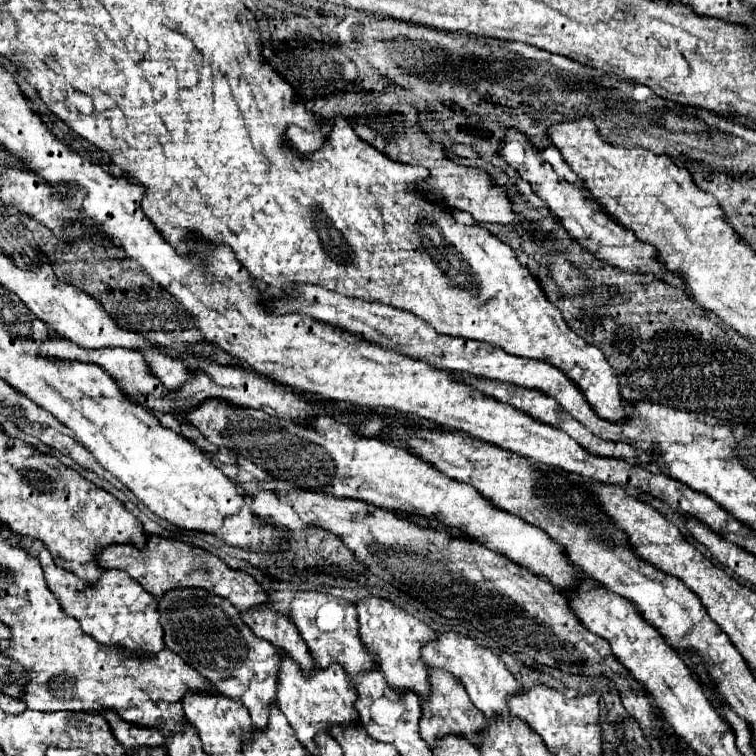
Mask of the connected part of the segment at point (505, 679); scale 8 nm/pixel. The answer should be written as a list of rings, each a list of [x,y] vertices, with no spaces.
[[[454,631],[436,633],[436,639],[428,641],[426,647],[422,647],[422,659],[428,667],[442,667],[442,669],[450,671],[456,679],[460,679],[462,685],[466,687],[472,703],[486,717],[508,715],[506,697],[510,693],[518,693],[522,689],[520,683],[514,679],[514,675],[506,669],[506,665],[494,651],[478,645],[474,639],[470,639],[462,633],[454,633]]]

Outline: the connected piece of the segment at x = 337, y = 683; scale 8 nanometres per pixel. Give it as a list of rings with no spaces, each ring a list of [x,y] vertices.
[[[282,651],[282,665],[276,683],[276,703],[280,711],[286,715],[298,741],[312,755],[316,753],[312,739],[318,731],[328,731],[332,725],[358,723],[358,713],[354,711],[354,689],[346,683],[346,671],[342,671],[338,663],[332,663],[326,669],[314,667],[306,673],[290,655]]]

